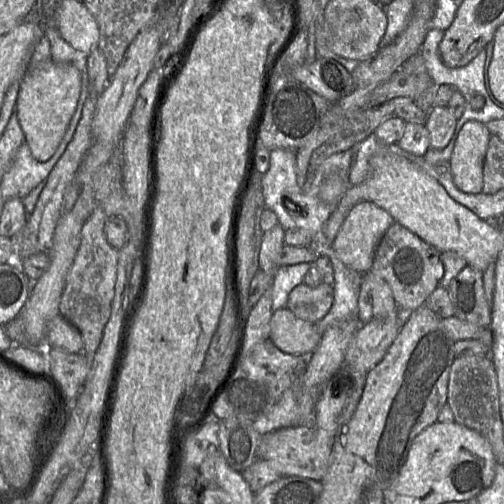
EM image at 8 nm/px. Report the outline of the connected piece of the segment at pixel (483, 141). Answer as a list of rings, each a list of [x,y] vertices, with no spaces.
[[[468,121],[460,130],[449,164],[453,181],[462,192],[482,192],[483,166],[490,136],[485,124],[478,121]]]

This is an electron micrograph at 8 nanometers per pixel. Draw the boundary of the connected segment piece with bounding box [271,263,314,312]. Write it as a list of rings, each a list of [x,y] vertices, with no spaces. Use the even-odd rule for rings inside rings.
[[[299,263],[278,267],[273,276],[271,299],[273,312],[286,308],[289,293],[294,287],[303,283],[306,272],[314,263]]]

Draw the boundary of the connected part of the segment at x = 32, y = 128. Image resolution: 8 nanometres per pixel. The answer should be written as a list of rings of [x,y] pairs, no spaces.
[[[52,59],[31,62],[20,80],[15,112],[25,141],[37,161],[48,161],[56,151],[75,112],[81,80],[81,73],[75,66]]]

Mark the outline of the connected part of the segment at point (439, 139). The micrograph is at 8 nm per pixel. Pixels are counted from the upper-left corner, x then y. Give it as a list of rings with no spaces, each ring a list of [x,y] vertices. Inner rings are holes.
[[[447,106],[433,107],[428,113],[425,123],[429,132],[430,147],[445,148],[454,134],[457,121]]]

